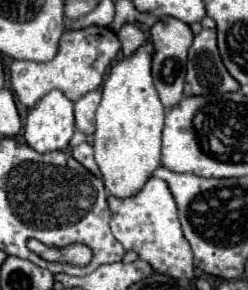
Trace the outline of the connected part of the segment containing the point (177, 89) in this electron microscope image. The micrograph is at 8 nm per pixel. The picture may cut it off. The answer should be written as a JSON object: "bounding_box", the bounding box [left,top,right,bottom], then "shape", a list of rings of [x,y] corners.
{"bounding_box":[151,18,193,108],"shape":[[[161,18],[151,28],[151,40],[155,44],[155,56],[153,56],[153,80],[155,88],[159,92],[159,98],[165,108],[171,108],[179,104],[183,98],[183,82],[185,82],[185,64],[187,64],[187,50],[193,42],[193,34],[189,26],[175,18]]]}

